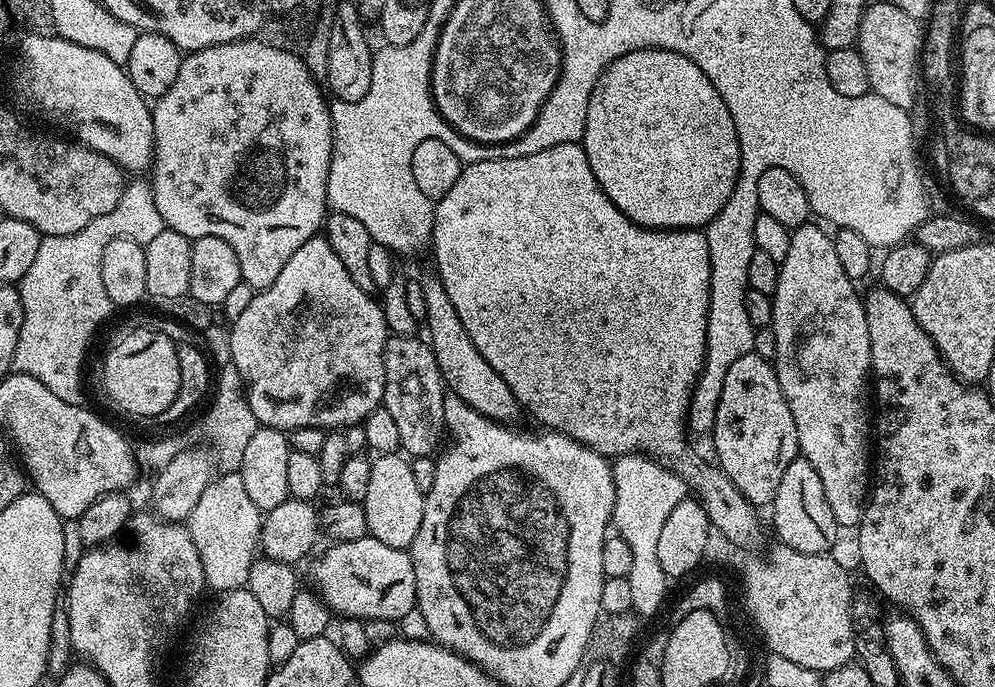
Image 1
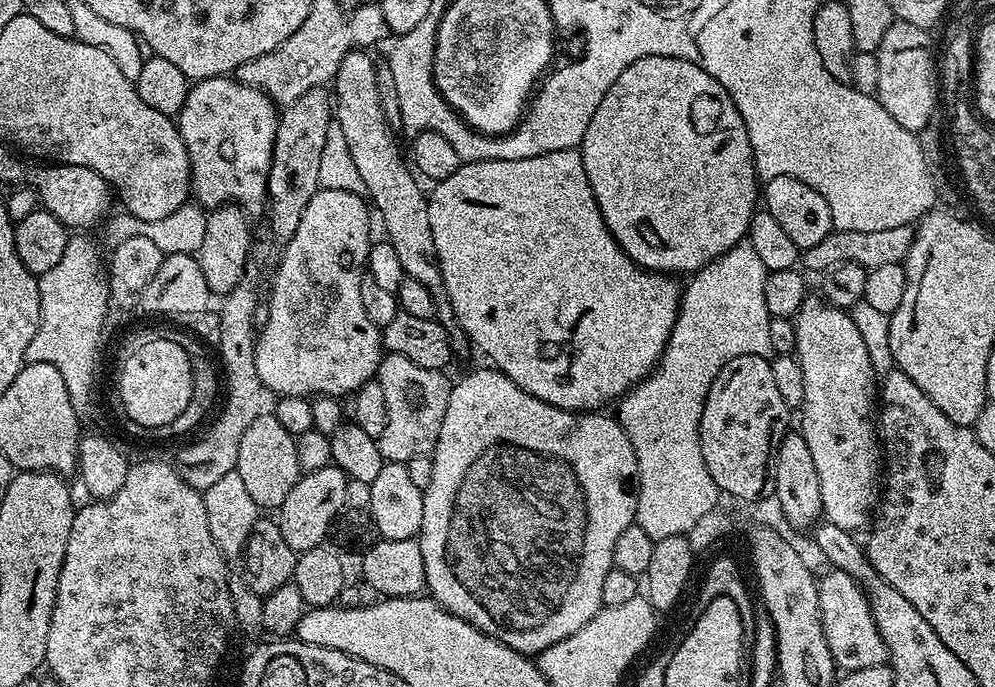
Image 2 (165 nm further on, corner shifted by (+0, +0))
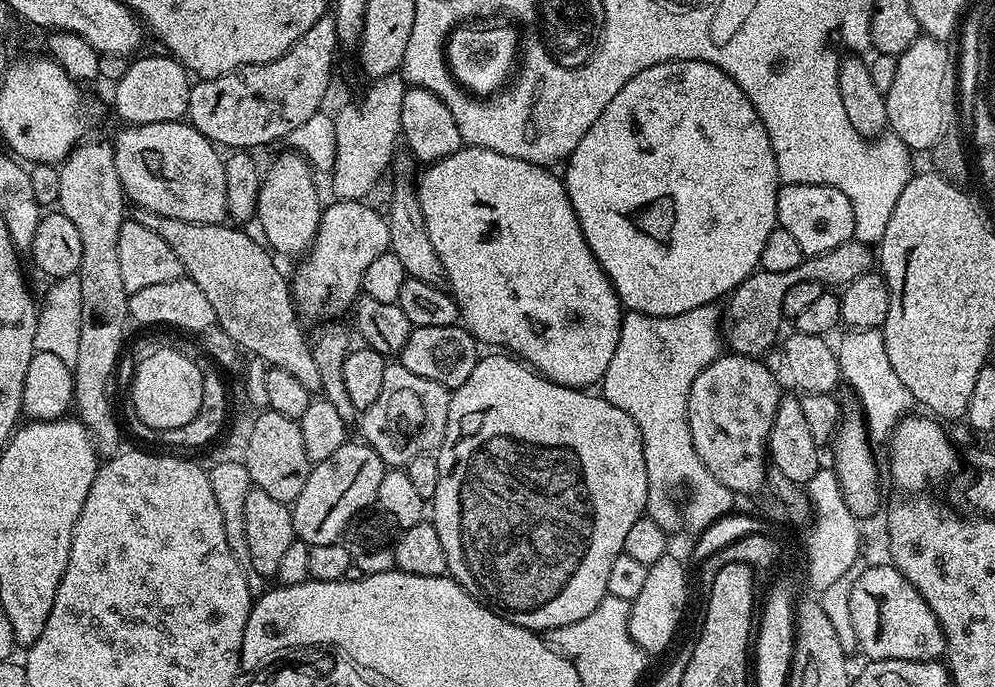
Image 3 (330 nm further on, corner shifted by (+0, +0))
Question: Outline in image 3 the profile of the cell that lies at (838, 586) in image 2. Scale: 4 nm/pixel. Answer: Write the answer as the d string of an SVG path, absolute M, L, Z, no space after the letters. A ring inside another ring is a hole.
M873 563L865 573L853 584L853 589L850 590L850 617L853 623L854 635L857 639L857 646L861 653L865 652L865 657L868 660L935 660L939 661L945 655L946 649L944 646L944 631L938 622L938 618L934 618L934 614L930 610L930 606L926 606L926 602L922 598L922 594L918 594L918 590L907 580L906 577L893 568L891 563L884 564Z

